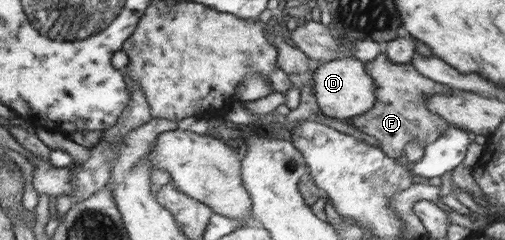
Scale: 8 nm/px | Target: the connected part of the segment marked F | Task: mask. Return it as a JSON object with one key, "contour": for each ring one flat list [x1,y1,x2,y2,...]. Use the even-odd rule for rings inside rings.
{"contour":[[384,53,365,64,370,77,375,81,375,107,372,107,369,113,355,115,350,122,371,140,377,139,387,157,403,159,405,145,412,141,423,145,425,149,448,128,448,121,433,113,427,107,426,101,431,96,454,93,454,89,424,77,413,64,397,64,389,61]]}

